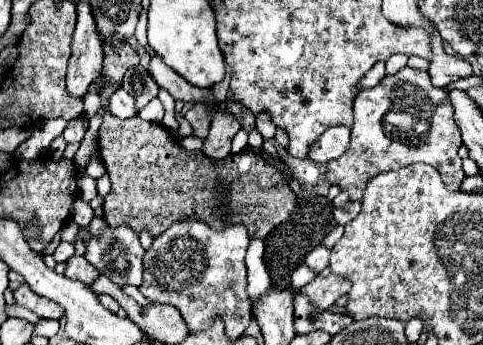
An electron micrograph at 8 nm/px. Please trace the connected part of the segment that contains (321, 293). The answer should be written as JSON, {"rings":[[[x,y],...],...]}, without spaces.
{"rings":[[[334,274],[326,276],[326,278],[324,276],[316,276],[312,282],[302,286],[300,292],[304,296],[308,296],[312,306],[316,306],[320,310],[326,310],[340,296],[344,296],[348,292],[348,282],[344,282],[344,278],[336,278]]]}

